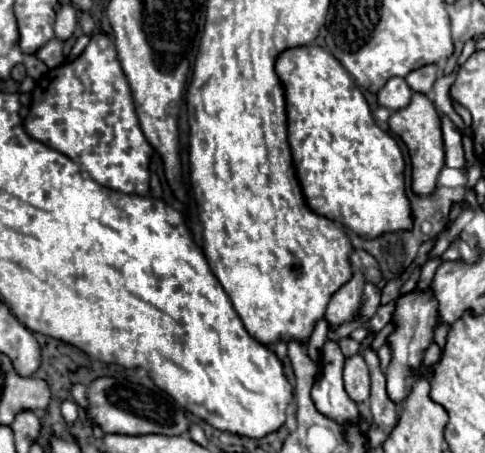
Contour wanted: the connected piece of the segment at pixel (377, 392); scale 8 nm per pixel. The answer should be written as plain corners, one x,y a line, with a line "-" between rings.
368,347
366,351
362,351
362,357
366,359
372,375
372,395
370,395
372,421
384,433
390,433
394,429
394,423
398,423
398,407
386,395
386,377
378,365
378,355

